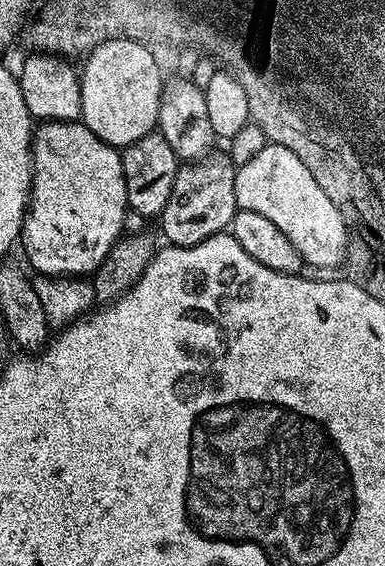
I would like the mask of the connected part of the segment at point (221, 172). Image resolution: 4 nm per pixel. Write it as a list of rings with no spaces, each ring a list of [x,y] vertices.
[[[214,152],[192,161],[190,164],[180,165],[179,171],[173,180],[173,192],[165,204],[161,221],[163,221],[163,234],[166,241],[172,246],[196,246],[214,234],[224,233],[234,220],[237,207],[235,204],[235,171],[237,167],[231,163],[226,153]]]

